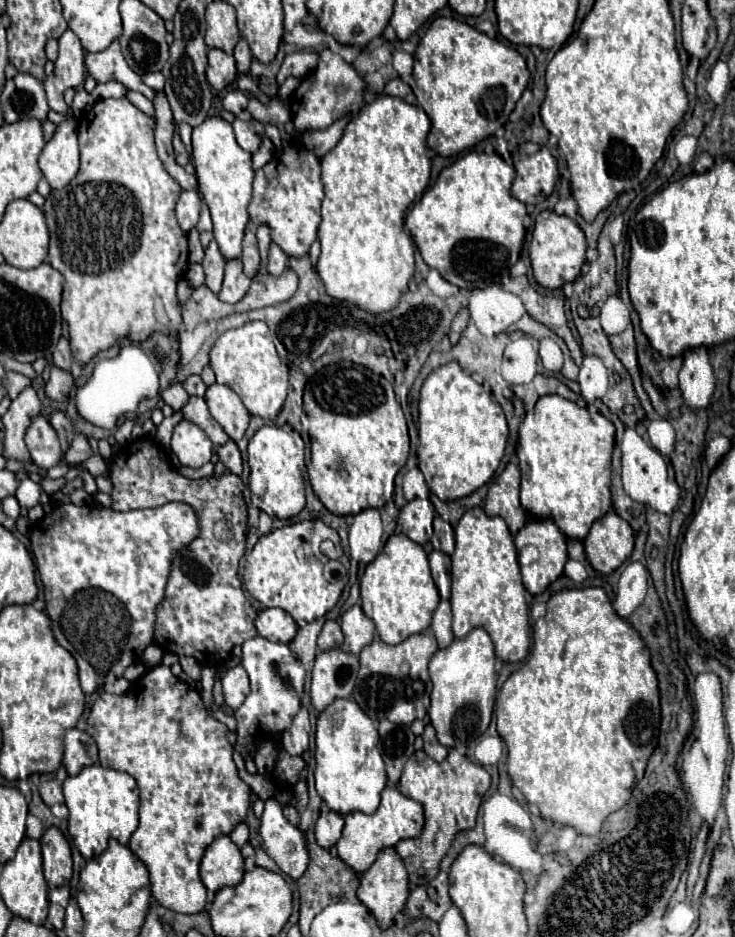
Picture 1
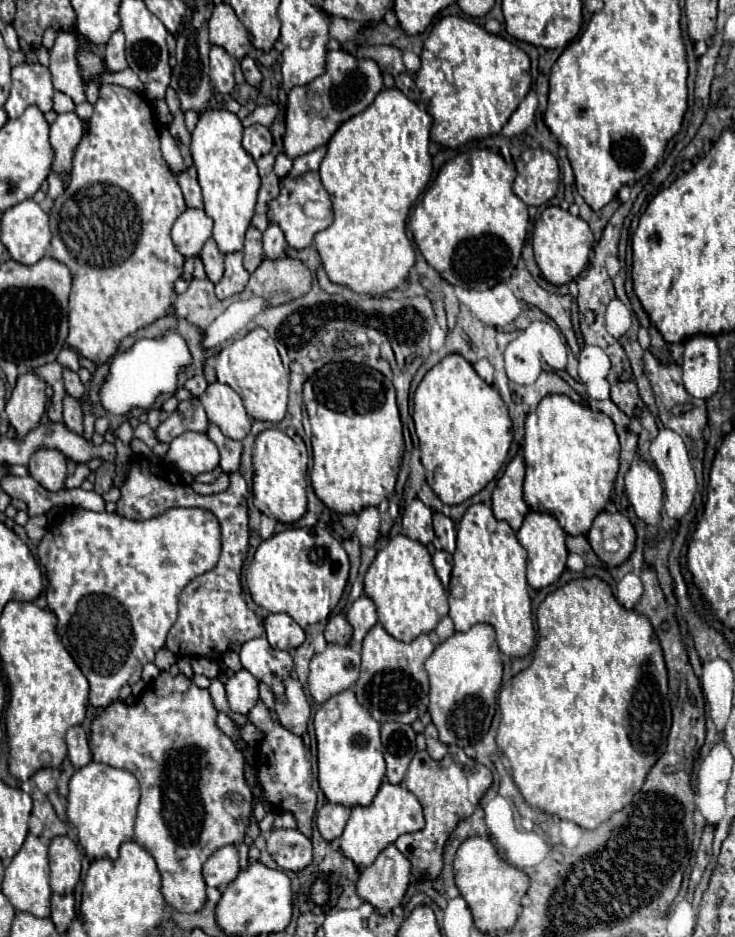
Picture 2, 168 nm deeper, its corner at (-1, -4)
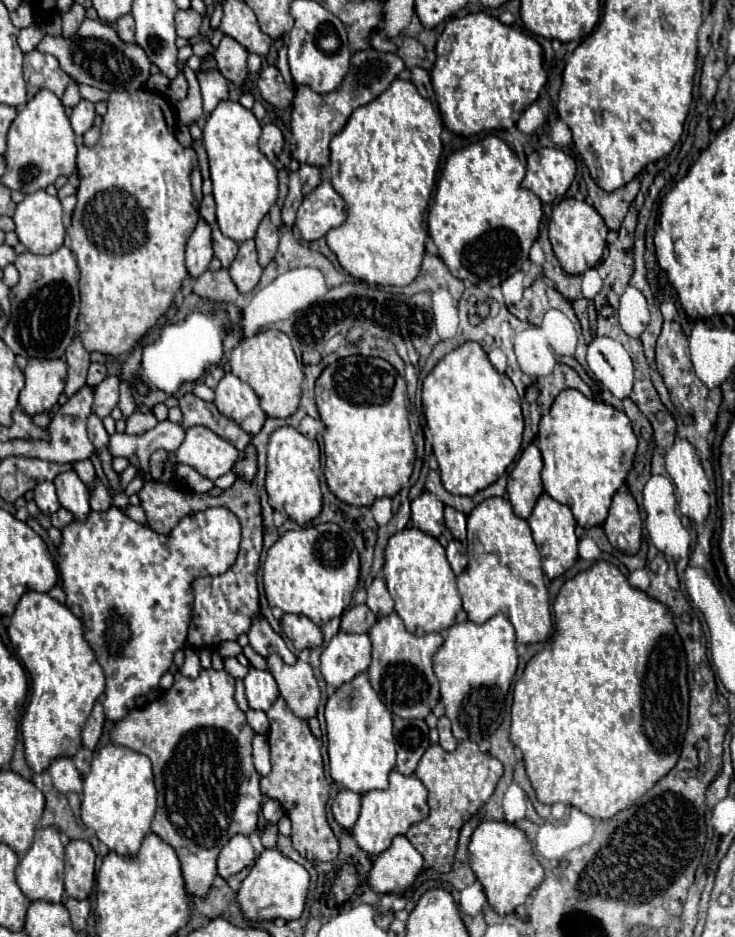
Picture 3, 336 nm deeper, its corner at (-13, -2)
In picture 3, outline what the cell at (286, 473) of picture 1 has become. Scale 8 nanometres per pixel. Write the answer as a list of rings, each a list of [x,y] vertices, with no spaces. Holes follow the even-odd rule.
[[[281,426],[269,436],[267,444],[267,472],[265,489],[269,504],[281,513],[307,524],[321,512],[321,488],[319,488],[319,446],[305,438],[291,426]]]

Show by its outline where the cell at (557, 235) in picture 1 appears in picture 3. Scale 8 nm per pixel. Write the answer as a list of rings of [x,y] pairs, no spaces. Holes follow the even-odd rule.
[[[565,198],[561,200],[551,214],[551,222],[549,222],[549,240],[553,246],[553,252],[563,268],[565,274],[573,274],[579,276],[585,270],[593,268],[605,250],[607,244],[607,226],[603,222],[603,218],[599,216],[599,212],[585,204],[585,202],[577,202],[573,198]]]

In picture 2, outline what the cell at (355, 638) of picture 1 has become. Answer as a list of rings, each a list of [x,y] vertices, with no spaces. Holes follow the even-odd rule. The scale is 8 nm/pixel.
[[[361,594],[351,604],[351,608],[347,612],[347,618],[349,618],[349,624],[353,626],[353,642],[351,642],[351,646],[355,650],[359,650],[365,634],[369,632],[369,628],[377,624],[377,608],[375,608],[373,600],[369,596]]]

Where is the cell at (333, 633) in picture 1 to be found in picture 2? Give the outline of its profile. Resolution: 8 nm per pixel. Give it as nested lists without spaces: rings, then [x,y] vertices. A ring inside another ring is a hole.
[[[341,612],[337,616],[333,616],[325,628],[325,640],[327,642],[335,642],[335,644],[349,644],[353,636],[353,628],[347,622],[347,616]]]

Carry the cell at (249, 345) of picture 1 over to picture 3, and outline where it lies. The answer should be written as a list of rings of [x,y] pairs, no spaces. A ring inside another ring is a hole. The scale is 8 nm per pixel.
[[[265,330],[255,334],[253,338],[245,338],[233,352],[229,358],[231,364],[231,372],[245,380],[255,394],[261,400],[261,408],[267,416],[273,418],[289,418],[297,412],[299,406],[299,398],[301,398],[301,382],[303,382],[303,372],[299,368],[299,362],[293,354],[291,348],[291,340],[287,338],[287,334],[283,334],[281,330]]]

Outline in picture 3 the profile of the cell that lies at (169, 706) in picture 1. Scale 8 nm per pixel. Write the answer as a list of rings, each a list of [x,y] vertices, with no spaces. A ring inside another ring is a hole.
[[[207,668],[201,670],[197,678],[187,678],[177,672],[175,682],[169,690],[165,690],[145,708],[131,710],[123,720],[115,722],[109,734],[111,744],[123,744],[133,752],[143,752],[151,760],[157,788],[157,812],[151,822],[151,830],[163,842],[173,846],[181,862],[185,890],[187,894],[197,898],[207,896],[217,876],[217,856],[227,844],[229,836],[249,836],[257,830],[257,816],[263,802],[263,794],[259,790],[261,774],[255,770],[251,760],[251,740],[255,732],[247,724],[245,712],[239,710],[233,698],[233,686],[235,678],[225,670],[217,672],[213,668]]]

